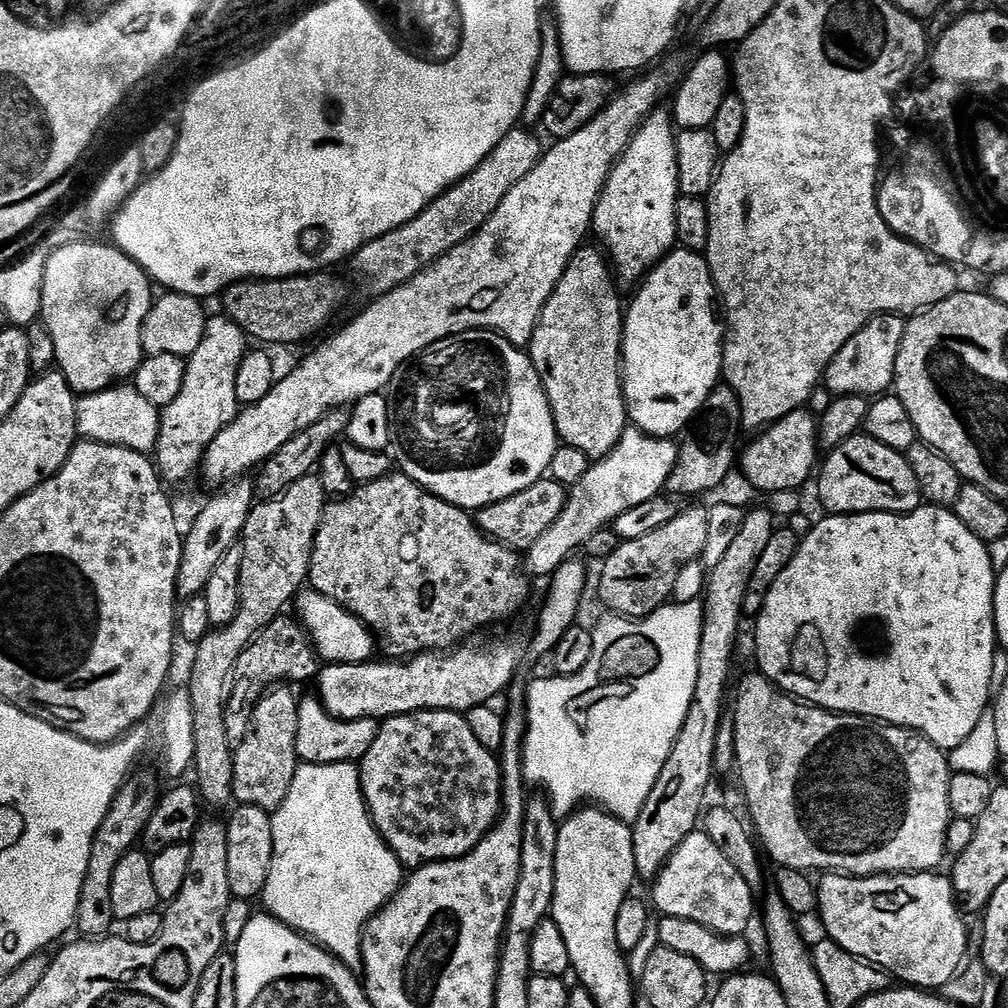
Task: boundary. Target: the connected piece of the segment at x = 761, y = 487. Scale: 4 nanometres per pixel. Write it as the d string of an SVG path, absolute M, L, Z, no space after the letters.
M801 410L786 414L786 418L768 425L757 436L760 437L750 441L745 452L743 449L738 468L744 471L745 478L758 491L769 494L782 490L800 490L811 476L813 479L818 464L818 420L811 412Z

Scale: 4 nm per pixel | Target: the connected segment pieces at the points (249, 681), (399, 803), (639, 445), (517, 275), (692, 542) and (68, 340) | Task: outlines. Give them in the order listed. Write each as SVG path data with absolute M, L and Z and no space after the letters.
M277 618L270 626L263 628L259 634L250 642L250 646L246 646L246 650L242 650L242 654L238 658L238 662L232 671L232 683L228 693L228 705L224 711L224 721L226 722L226 738L233 746L242 742L242 738L246 738L246 730L248 723L252 717L254 706L264 693L277 687L281 682L292 682L288 680L308 680L317 675L318 657L311 645L309 637L306 635L303 627L295 619L284 620L285 618Z
M412 712L408 716L393 716L379 725L370 750L358 764L360 770L360 788L364 792L364 800L368 804L368 813L380 831L380 837L390 846L390 850L398 857L405 869L415 870L423 864L434 864L438 860L457 860L459 856L470 854L478 842L482 842L485 834L495 825L502 815L500 807L500 762L493 753L487 752L474 738L467 719L459 712Z
M629 426L618 446L614 446L608 456L589 463L582 482L568 489L568 501L562 514L558 514L554 526L550 526L550 530L546 530L546 534L542 534L542 538L538 538L538 542L527 549L527 571L533 577L551 577L558 566L562 566L562 562L573 559L574 554L583 549L587 539L608 528L618 514L626 514L626 510L633 506L642 506L642 502L650 502L650 498L661 495L666 478L670 478L670 470L674 470L676 465L677 451L675 439L646 436L639 428Z
M649 71L647 74L649 76L644 76L641 78L640 81L637 82L637 84L632 84L629 86L629 88L624 88L615 93L613 95L612 100L607 104L602 111L599 112L596 117L590 121L589 124L586 126L582 126L582 130L578 130L578 134L570 134L570 138L566 138L565 140L558 140L555 141L551 146L553 147L552 149L545 151L543 155L541 155L540 160L536 163L534 166L534 170L530 170L530 174L526 174L526 178L522 178L522 182L518 182L518 186L514 186L514 190L510 190L510 194L506 194L506 198L502 198L502 202L498 206L498 210L494 210L494 214L492 217L489 218L489 220L481 226L480 231L476 233L475 236L472 237L471 240L467 240L466 242L462 242L458 246L454 246L454 250L450 250L448 253L446 253L445 256L442 258L438 258L433 262L433 264L429 268L424 268L422 269L417 276L414 278L410 278L408 281L406 281L405 284L402 286L398 286L394 290L390 290L389 292L385 292L384 295L375 297L371 302L373 303L372 305L369 306L368 309L365 310L365 312L360 312L357 314L356 317L353 318L352 321L349 322L348 325L345 326L344 329L341 330L341 332L336 332L333 334L332 337L329 338L328 341L325 342L325 344L320 344L317 346L316 349L313 350L312 353L309 354L308 357L305 358L304 361L301 362L300 365L297 366L296 369L293 370L292 373L289 374L289 376L284 376L281 375L279 379L277 379L276 384L274 387L270 390L270 394L266 394L266 398L262 398L262 402L258 402L257 404L249 404L247 406L241 407L239 411L237 411L236 414L236 419L232 421L231 424L228 424L223 428L220 433L214 438L212 442L210 442L210 446L206 450L206 454L204 455L204 463L202 465L202 476L205 476L206 479L209 480L210 483L212 484L220 484L223 485L225 482L232 482L235 481L237 478L243 477L245 474L251 473L253 469L255 469L257 466L261 465L264 463L264 461L270 459L274 453L276 453L278 450L282 450L282 446L286 446L286 442L290 442L290 438L294 438L294 434L298 434L302 430L306 430L310 426L314 426L314 422L318 422L321 420L324 415L326 415L327 412L332 412L335 410L335 408L342 408L345 406L351 406L356 403L356 401L361 400L362 398L366 398L367 396L374 396L380 393L383 393L385 389L387 389L388 384L392 381L394 378L394 374L396 371L398 371L400 368L405 367L407 365L408 361L412 359L412 357L417 356L420 352L424 351L425 348L428 348L431 344L434 342L438 342L439 340L445 340L448 336L457 336L458 334L462 334L463 332L475 332L477 330L487 330L490 332L496 332L500 336L503 336L505 340L509 340L510 343L512 343L515 348L522 348L522 349L527 349L529 345L531 345L532 342L532 335L534 334L534 330L538 326L538 318L542 314L542 310L546 306L546 302L550 298L550 294L554 294L554 286L558 286L558 282L562 278L562 274L566 270L566 266L570 262L570 258L572 255L575 254L575 252L582 247L582 245L585 243L584 240L584 235L589 235L590 229L592 227L592 215L594 214L594 210L596 209L596 203L598 202L598 198L602 194L602 190L604 189L604 183L606 182L606 178L610 174L610 170L612 169L613 164L615 164L616 159L619 158L622 153L626 150L626 146L628 145L629 142L632 141L632 135L635 134L636 131L639 130L640 125L643 124L644 120L648 115L650 115L651 112L657 111L661 107L660 104L660 99L663 98L664 95L667 94L668 92L668 84L666 81L663 80L662 77L659 76L658 73Z
M685 507L666 526L650 530L643 538L621 542L605 559L602 573L601 602L609 613L625 618L643 618L663 608L673 599L674 582L679 571L692 561L699 561L706 543L707 507Z
M88 243L67 244L52 251L50 262L46 262L40 307L40 320L50 338L54 338L55 367L64 375L73 392L80 396L106 391L135 377L146 355L142 346L142 326L154 303L153 281L136 260L131 260L111 243Z

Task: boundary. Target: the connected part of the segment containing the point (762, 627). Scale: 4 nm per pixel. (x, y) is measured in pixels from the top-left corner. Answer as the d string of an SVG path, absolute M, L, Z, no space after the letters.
M921 506L915 508L913 512L858 512L855 514L828 514L825 520L813 523L808 536L800 541L800 548L794 554L790 566L778 574L774 586L766 594L766 602L762 606L759 616L755 617L756 624L756 660L760 663L759 671L764 677L775 684L781 692L788 693L789 696L796 697L801 702L815 704L818 708L824 708L828 712L835 712L853 718L867 718L875 720L881 724L896 724L899 728L910 728L914 732L927 738L931 744L937 744L942 750L951 750L962 745L964 739L968 738L973 724L978 722L980 716L986 709L989 709L990 701L993 699L994 691L991 688L991 679L994 675L994 658L998 651L998 641L996 638L996 611L994 610L994 598L996 597L996 578L998 571L991 564L991 558L988 554L988 545L983 540L978 539L962 522L956 517L952 508L938 508L935 506Z

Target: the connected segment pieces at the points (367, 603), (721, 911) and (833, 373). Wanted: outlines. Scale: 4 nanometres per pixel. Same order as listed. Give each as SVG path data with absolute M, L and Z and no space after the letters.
M389 474L378 478L377 481L359 485L343 498L336 498L325 503L322 520L316 531L312 547L312 564L308 568L308 580L311 591L321 592L326 598L344 605L350 614L357 616L366 625L378 641L379 651L381 653L384 651L388 655L385 657L411 658L420 655L421 652L451 650L465 643L469 638L475 637L477 635L475 632L479 628L488 628L491 624L498 623L499 620L510 619L528 600L529 577L522 571L521 557L519 560L516 556L519 555L513 549L489 540L465 509L438 498L433 492L426 491L408 476Z
M702 830L692 832L682 846L674 850L660 875L651 881L650 888L651 907L660 916L690 918L690 922L698 922L723 936L747 933L748 923L752 920L754 890Z
M900 314L873 316L867 324L834 354L830 366L824 371L823 383L836 396L863 396L875 398L885 395L896 378L898 350L902 346L906 320Z

